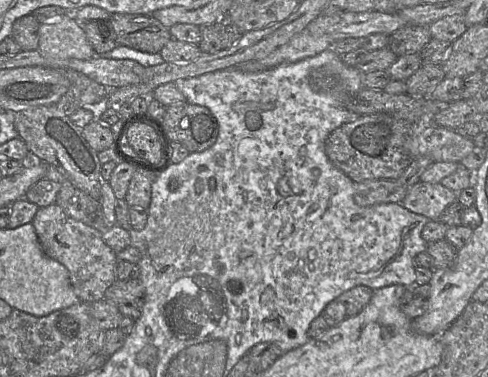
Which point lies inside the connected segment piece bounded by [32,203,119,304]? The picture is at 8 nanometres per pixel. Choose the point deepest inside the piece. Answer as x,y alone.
91,263

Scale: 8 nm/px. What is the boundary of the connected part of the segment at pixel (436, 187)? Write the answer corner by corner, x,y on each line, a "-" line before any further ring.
419,181
409,188
401,204
412,213
437,220
450,204
457,201
458,193
440,183

